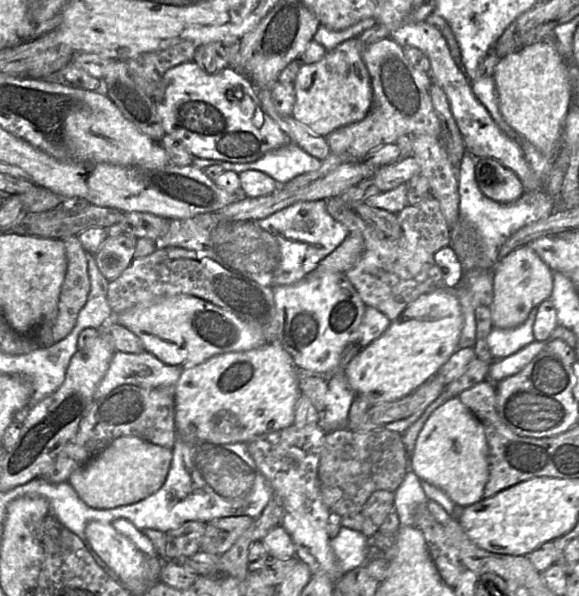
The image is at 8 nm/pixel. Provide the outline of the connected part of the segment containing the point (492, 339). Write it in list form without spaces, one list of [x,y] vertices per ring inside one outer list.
[[[534,307],[526,321],[518,327],[492,328],[487,337],[487,344],[494,360],[512,355],[535,340],[533,325],[536,315],[537,307]]]

